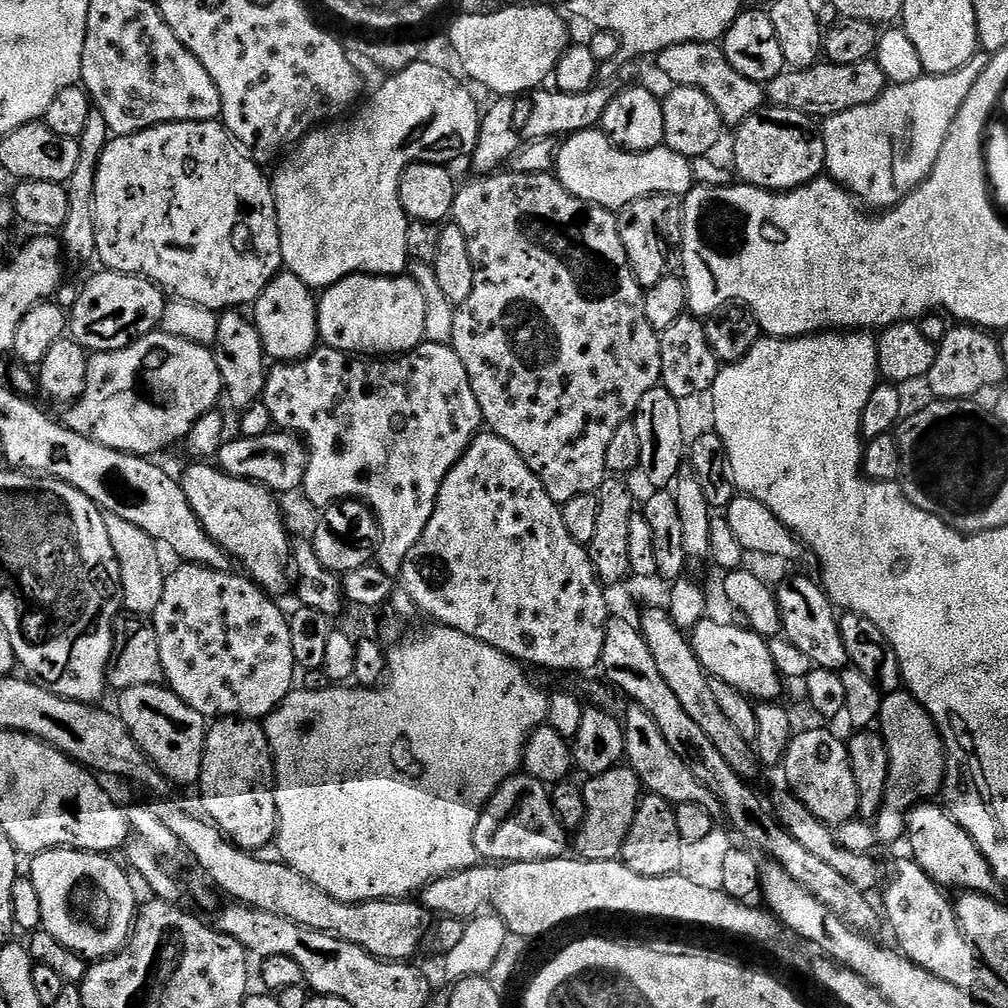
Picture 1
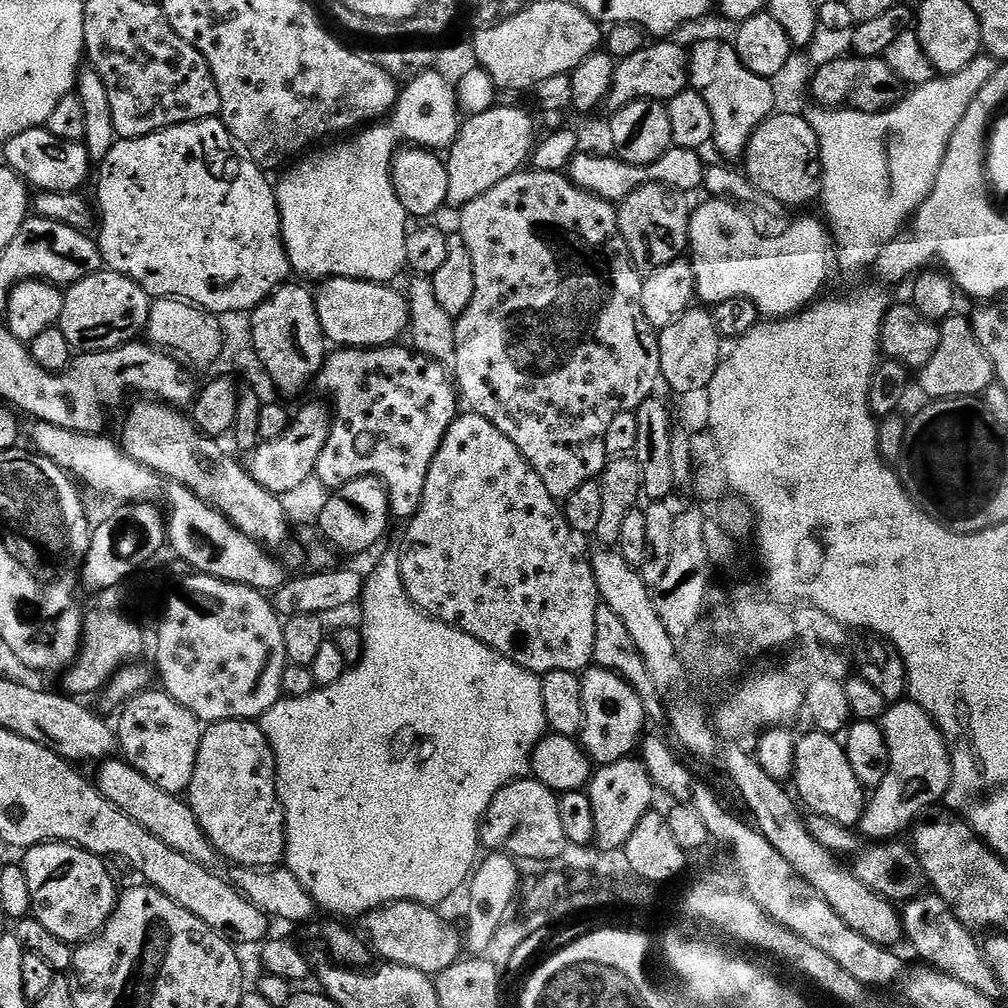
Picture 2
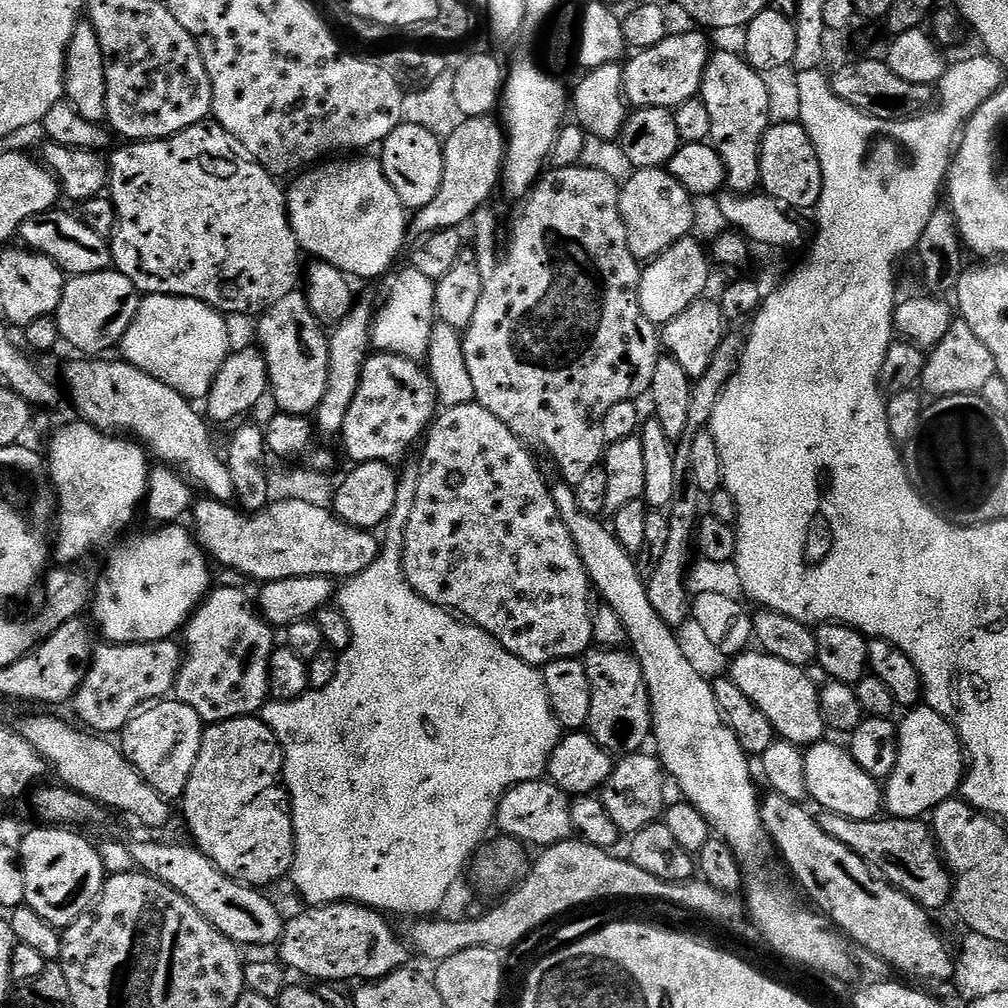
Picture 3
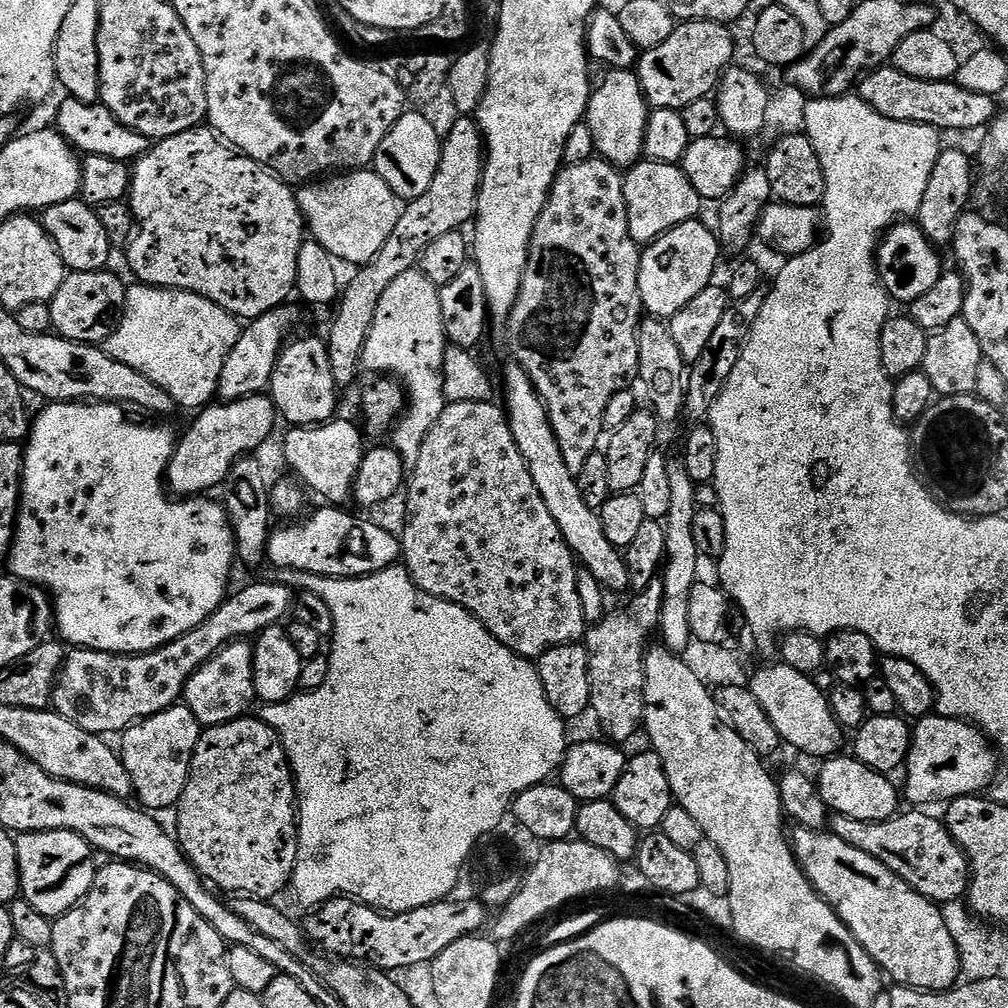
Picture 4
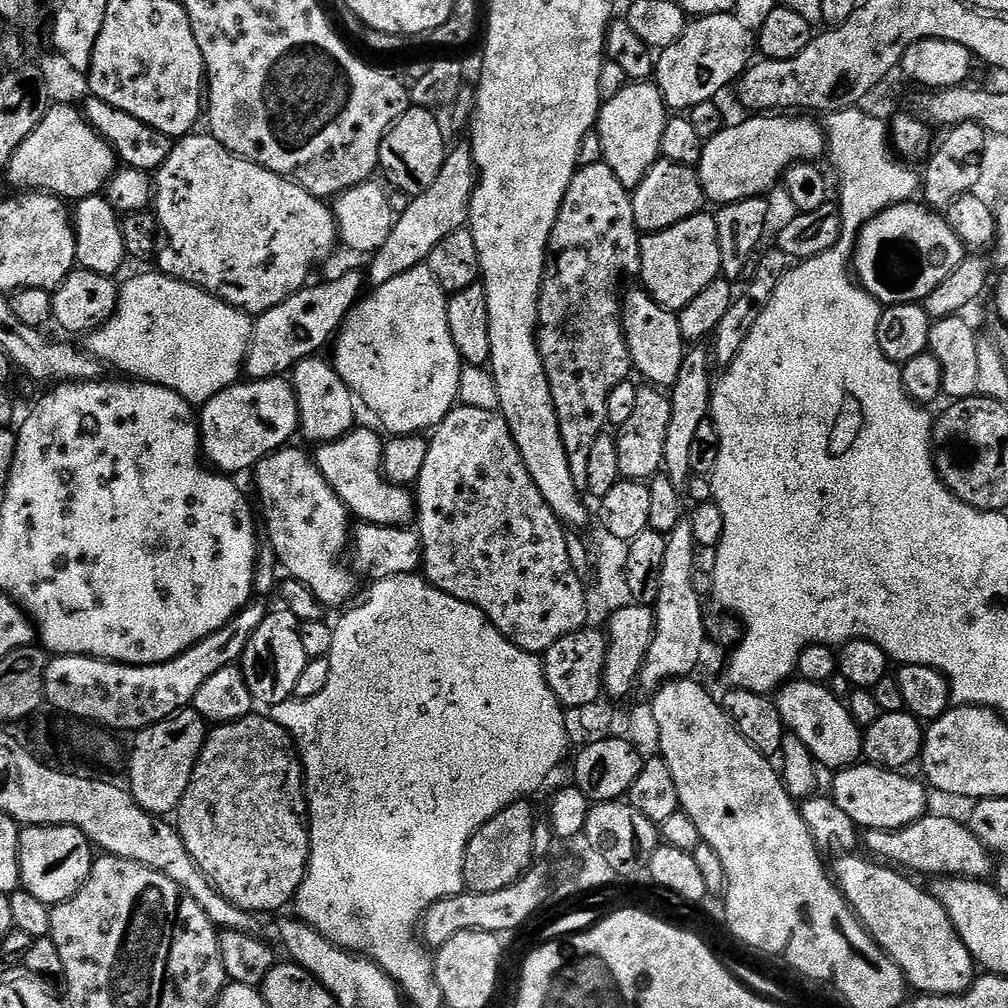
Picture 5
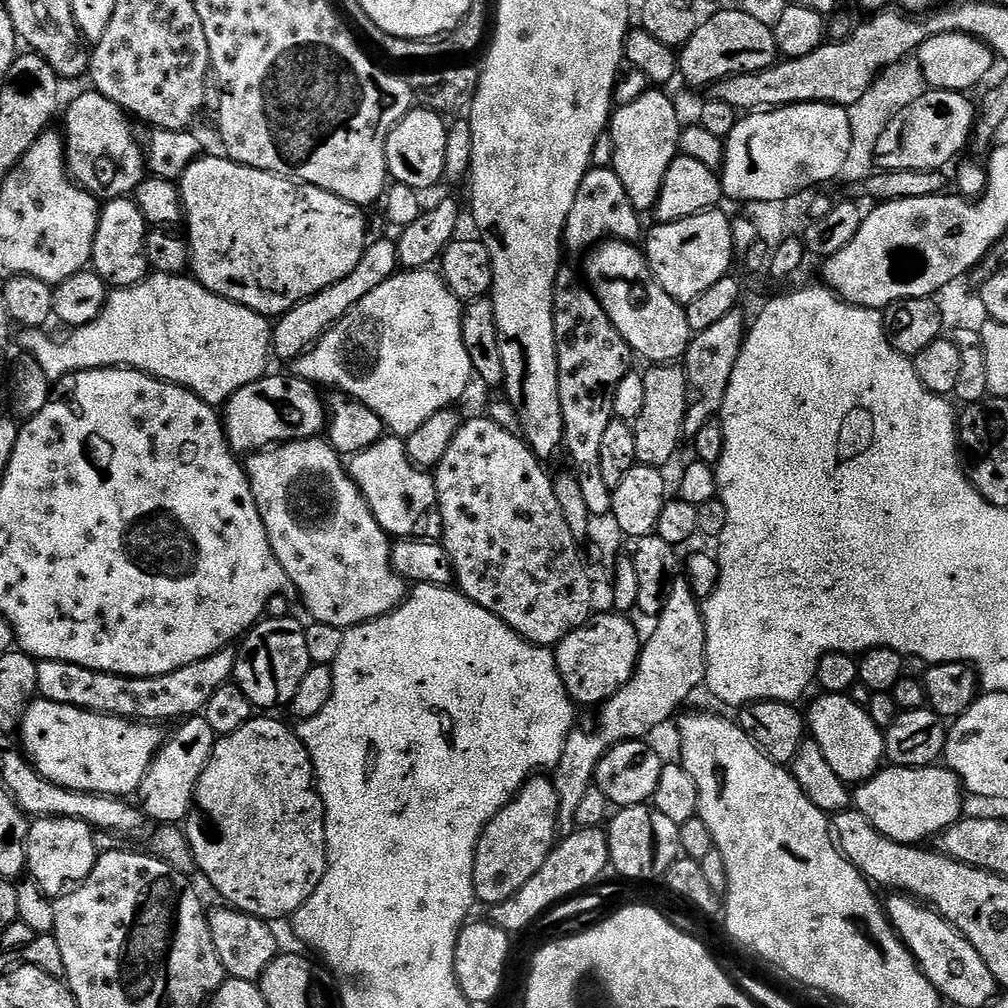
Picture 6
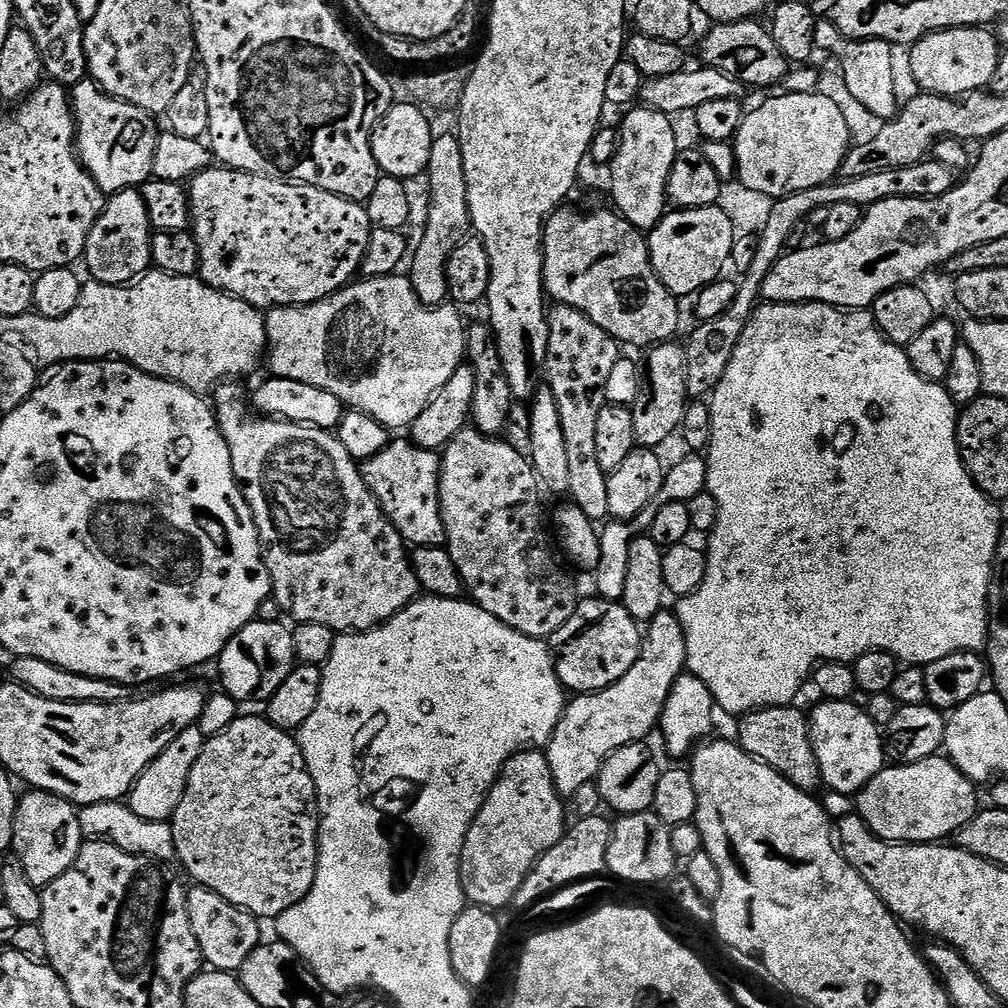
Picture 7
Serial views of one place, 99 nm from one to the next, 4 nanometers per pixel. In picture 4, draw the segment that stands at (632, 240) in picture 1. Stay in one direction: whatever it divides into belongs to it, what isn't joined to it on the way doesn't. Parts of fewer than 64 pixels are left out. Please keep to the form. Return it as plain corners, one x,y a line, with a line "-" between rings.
641,159
623,173
624,197
626,198
626,218
630,226
630,238
641,246
664,236
674,226
682,226
682,222
695,220
701,214
702,201
698,190
690,182
680,164
663,164
657,160

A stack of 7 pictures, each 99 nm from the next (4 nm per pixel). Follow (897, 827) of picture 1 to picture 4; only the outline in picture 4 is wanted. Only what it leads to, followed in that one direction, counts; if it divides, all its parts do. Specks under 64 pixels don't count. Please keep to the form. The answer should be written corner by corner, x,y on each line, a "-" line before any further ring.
922,716
912,728
912,749
906,761
908,777
904,780
904,788
902,784
902,792
912,806
928,806
924,804
931,800
951,802
957,796
974,796
983,793
997,779
996,764
997,749
975,724
956,720
953,716

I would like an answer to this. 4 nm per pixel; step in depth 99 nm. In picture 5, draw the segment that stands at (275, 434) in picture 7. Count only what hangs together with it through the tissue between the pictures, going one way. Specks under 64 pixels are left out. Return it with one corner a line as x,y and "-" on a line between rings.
292,447
271,452
254,469
256,492
268,527
266,540
276,551
279,567
283,571
285,568
291,579
306,586
325,609
343,609
355,594
358,583
357,577
339,564
340,555
343,552
345,555
350,544
350,513
338,494
334,494
330,482
322,478
315,459
302,449

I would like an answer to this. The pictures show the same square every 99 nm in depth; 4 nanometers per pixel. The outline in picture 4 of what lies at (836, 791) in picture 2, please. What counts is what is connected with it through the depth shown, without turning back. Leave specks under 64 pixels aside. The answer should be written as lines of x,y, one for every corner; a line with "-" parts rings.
837,754
821,764
824,765
820,768
820,776
818,775
818,791
825,806
835,815
845,816
847,820
889,820
891,816
897,815
902,796
897,785
895,788
885,773
870,770
870,766
848,754

